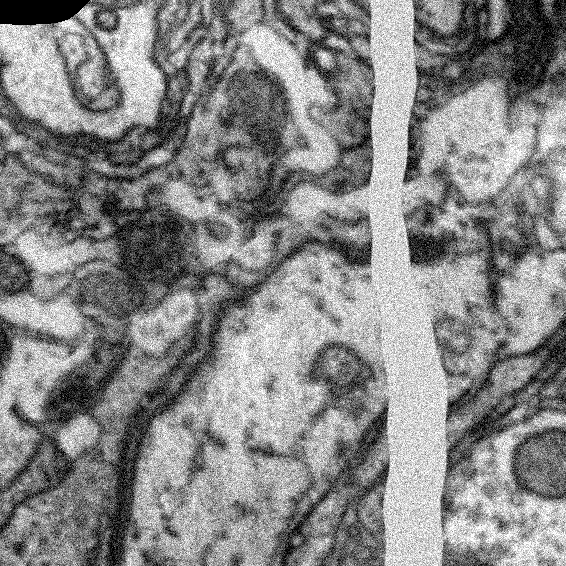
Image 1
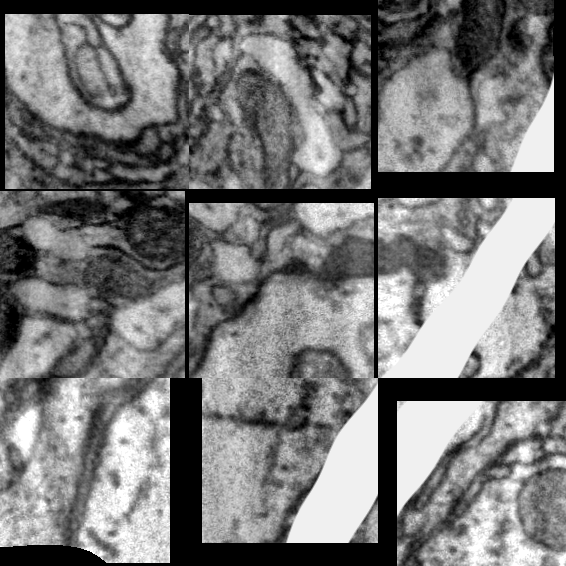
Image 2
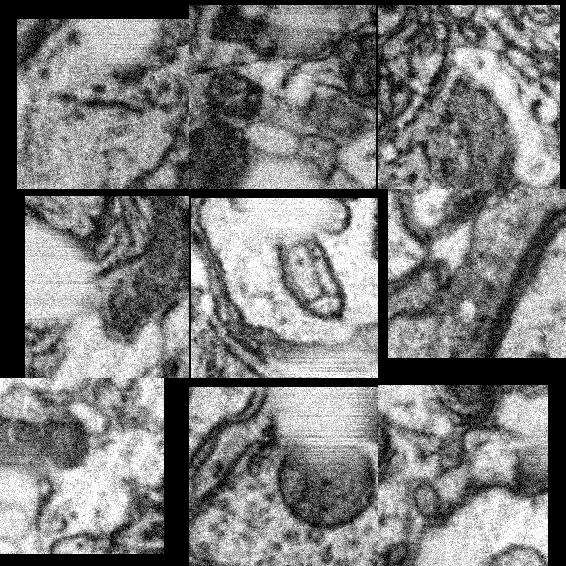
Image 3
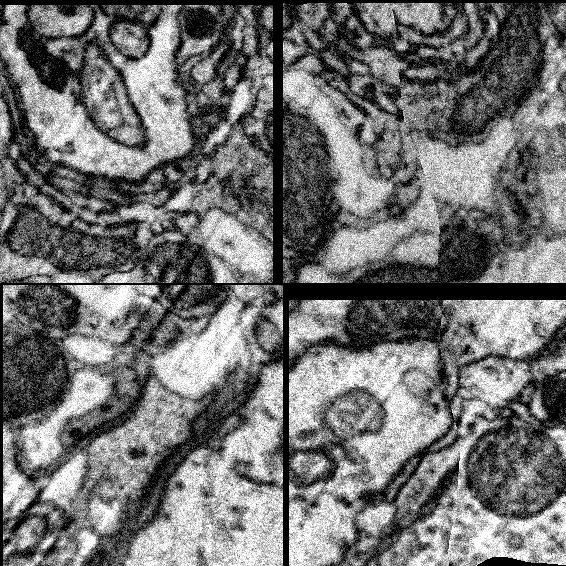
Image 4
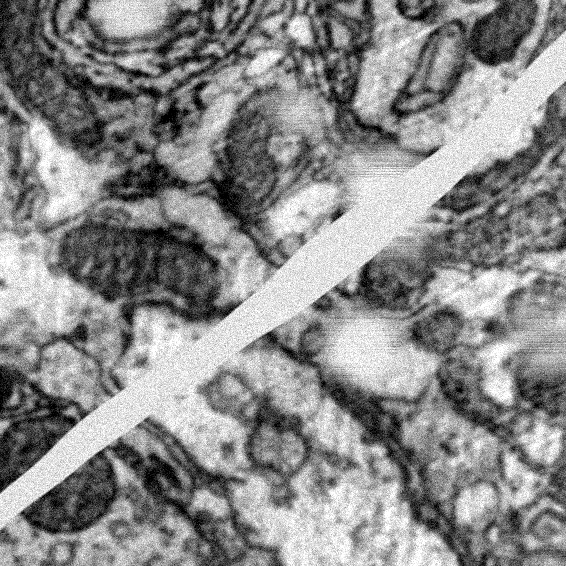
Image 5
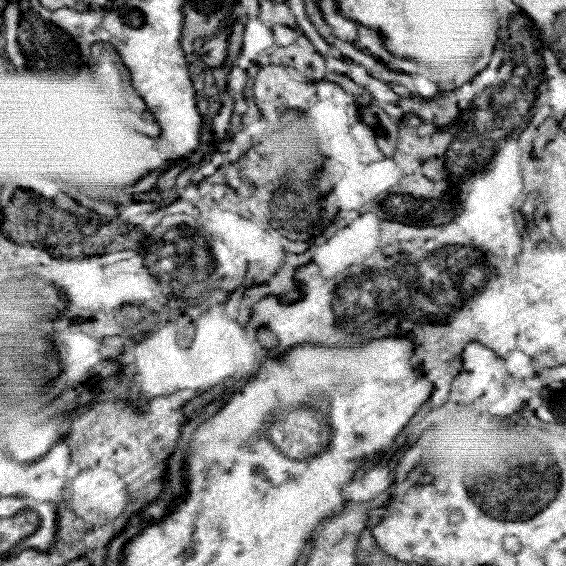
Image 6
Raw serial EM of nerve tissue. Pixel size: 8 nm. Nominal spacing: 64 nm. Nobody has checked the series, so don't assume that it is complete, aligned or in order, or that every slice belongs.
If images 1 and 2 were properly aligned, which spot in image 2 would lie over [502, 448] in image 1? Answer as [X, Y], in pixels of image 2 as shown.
[510, 492]

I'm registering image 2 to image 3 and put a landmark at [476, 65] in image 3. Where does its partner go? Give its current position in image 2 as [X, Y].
[263, 62]

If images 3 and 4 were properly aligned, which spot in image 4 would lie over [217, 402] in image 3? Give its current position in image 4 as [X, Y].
[414, 427]

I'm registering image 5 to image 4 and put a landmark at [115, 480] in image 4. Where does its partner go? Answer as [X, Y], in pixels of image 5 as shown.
[466, 472]

